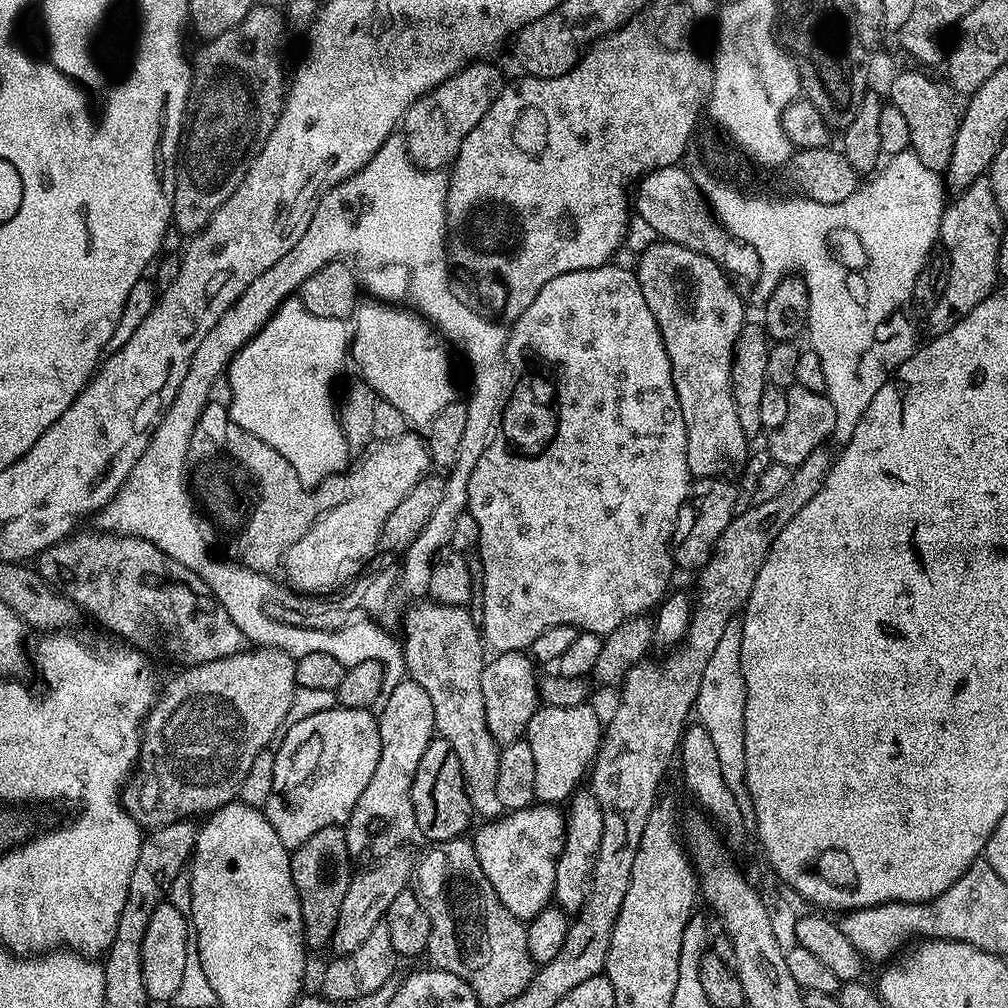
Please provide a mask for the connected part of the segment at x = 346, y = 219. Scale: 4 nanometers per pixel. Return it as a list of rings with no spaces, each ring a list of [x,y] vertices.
[[[394,134],[382,145],[378,154],[374,154],[374,158],[370,158],[370,162],[366,162],[366,166],[362,170],[358,170],[349,180],[343,180],[325,194],[310,218],[310,226],[306,226],[306,234],[302,238],[298,238],[298,246],[294,246],[290,250],[290,254],[286,254],[281,260],[274,262],[274,266],[270,270],[266,270],[266,274],[258,274],[258,278],[254,278],[254,282],[250,282],[250,286],[246,286],[246,294],[242,294],[242,298],[238,298],[238,302],[234,302],[230,306],[230,310],[226,310],[226,314],[222,314],[222,318],[218,318],[218,322],[214,322],[214,330],[210,330],[210,334],[206,334],[206,338],[202,338],[198,350],[194,350],[194,354],[190,358],[186,378],[182,378],[182,386],[178,386],[178,394],[174,394],[174,402],[164,411],[163,416],[160,417],[160,423],[152,431],[152,437],[142,458],[138,458],[138,462],[134,466],[134,470],[130,470],[126,482],[114,494],[111,505],[101,508],[95,517],[97,526],[104,531],[101,533],[115,534],[120,538],[137,536],[138,539],[153,544],[158,551],[165,552],[174,563],[181,564],[182,567],[189,568],[192,572],[197,572],[204,579],[205,586],[209,588],[205,589],[224,607],[226,614],[230,614],[230,618],[234,618],[234,626],[238,626],[238,630],[242,630],[242,634],[246,634],[246,638],[253,645],[261,648],[277,648],[290,654],[293,658],[315,652],[331,654],[334,658],[338,658],[338,662],[342,662],[346,666],[377,660],[379,664],[384,665],[387,683],[392,686],[399,684],[406,676],[404,649],[396,636],[384,636],[384,632],[376,632],[376,628],[368,628],[368,624],[360,624],[360,628],[348,628],[348,632],[340,632],[334,636],[328,636],[325,633],[300,632],[300,629],[285,628],[281,624],[266,621],[264,616],[260,616],[260,612],[256,612],[253,595],[250,591],[250,581],[256,580],[255,576],[241,572],[234,567],[225,567],[216,563],[216,512],[210,512],[210,478],[204,478],[204,480],[194,478],[200,472],[200,468],[194,470],[194,462],[188,462],[186,458],[187,435],[191,432],[192,424],[199,421],[203,408],[213,399],[212,387],[219,380],[221,383],[232,359],[239,354],[240,349],[249,340],[255,338],[285,300],[293,294],[299,293],[300,287],[312,274],[332,261],[349,260],[353,265],[360,264],[358,272],[362,277],[363,287],[365,284],[376,295],[373,297],[377,301],[399,302],[404,306],[411,305],[419,315],[434,326],[435,331],[445,341],[453,340],[468,355],[468,364],[472,367],[472,393],[468,398],[466,397],[466,428],[462,433],[462,444],[461,449],[458,450],[456,463],[451,466],[445,479],[445,493],[442,494],[442,502],[435,507],[434,514],[431,515],[425,528],[402,556],[403,564],[408,567],[408,578],[417,585],[426,586],[430,582],[433,564],[436,563],[440,553],[449,547],[458,514],[465,512],[468,507],[470,474],[474,470],[478,458],[482,458],[484,447],[492,441],[492,437],[497,431],[500,417],[504,415],[504,407],[508,404],[509,396],[512,395],[514,383],[513,369],[504,358],[506,336],[501,325],[479,311],[476,311],[477,313],[468,312],[467,306],[460,304],[459,298],[452,296],[451,290],[448,289],[450,268],[446,263],[446,229],[444,226],[444,199],[448,196],[448,181],[449,177],[443,171],[425,172],[424,169],[416,167],[408,157],[408,148],[404,145],[403,135]]]

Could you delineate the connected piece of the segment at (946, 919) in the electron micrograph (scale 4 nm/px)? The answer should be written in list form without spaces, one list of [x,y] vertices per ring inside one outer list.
[[[983,858],[977,860],[968,867],[966,874],[962,874],[962,878],[958,878],[958,882],[954,882],[954,886],[950,886],[950,890],[924,904],[877,904],[875,908],[858,908],[849,911],[841,915],[844,917],[839,917],[838,920],[842,934],[846,934],[847,940],[854,945],[854,950],[858,950],[868,962],[888,959],[891,961],[893,959],[891,956],[903,946],[904,940],[912,940],[915,936],[926,936],[922,938],[933,940],[962,940],[966,944],[980,948],[980,910],[984,910],[980,908],[980,892],[990,894],[991,868],[987,860]]]

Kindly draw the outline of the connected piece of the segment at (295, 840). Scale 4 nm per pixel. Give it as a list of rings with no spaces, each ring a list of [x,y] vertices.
[[[337,706],[311,714],[297,725],[291,726],[288,732],[283,733],[279,744],[280,748],[275,749],[274,790],[264,803],[262,811],[270,826],[274,826],[278,842],[282,842],[282,846],[289,850],[295,850],[302,846],[302,842],[306,842],[306,838],[318,834],[318,830],[347,825],[362,790],[366,790],[378,766],[380,726],[377,717],[369,709]]]

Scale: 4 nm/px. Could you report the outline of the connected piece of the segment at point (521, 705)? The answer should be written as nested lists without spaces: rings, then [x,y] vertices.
[[[502,652],[493,655],[485,663],[480,681],[486,706],[486,726],[497,744],[509,744],[527,733],[530,718],[541,703],[536,671],[538,668],[531,655],[524,652]]]

